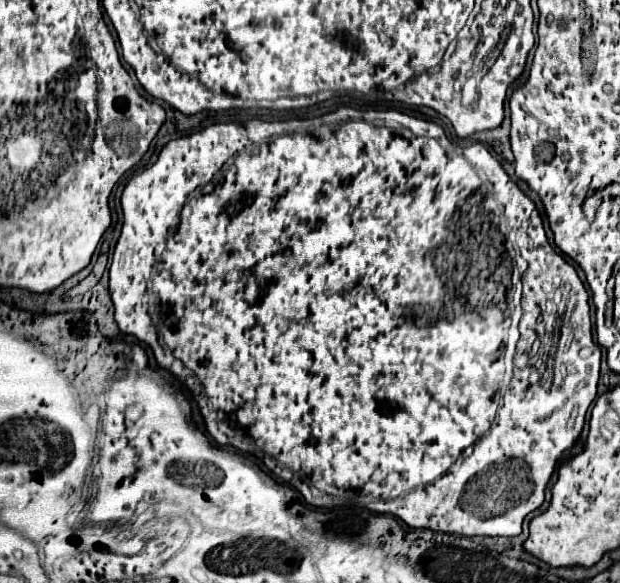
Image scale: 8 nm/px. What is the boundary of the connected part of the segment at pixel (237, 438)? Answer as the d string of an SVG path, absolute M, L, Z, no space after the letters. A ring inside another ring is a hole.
M343 107L343 109L339 109L339 111L333 111L333 112L327 112L327 113L325 113L325 114L324 114L324 115L322 115L322 116L320 116L320 117L319 117L319 119L303 119L303 121L299 121L299 118L292 118L292 119L286 119L286 120L273 120L273 121L271 121L271 123L269 123L269 121L264 121L264 120L261 120L261 119L251 119L251 121L245 121L245 123L219 123L219 125L209 125L209 127L205 127L205 129L201 129L201 131L197 131L197 133L191 133L191 135L187 135L187 137L179 137L179 139L173 139L173 141L169 141L169 143L167 143L167 145L165 145L165 147L163 147L163 149L161 149L161 153L159 153L159 159L157 159L157 161L155 161L155 165L153 165L153 167L149 167L149 169L145 169L145 171L143 171L143 173L139 173L139 175L135 175L135 177L133 177L133 179L131 179L131 181L129 181L129 183L127 183L127 185L125 185L125 189L123 189L123 195L121 195L121 209L123 209L123 227L121 227L121 235L119 235L119 241L117 241L117 245L115 245L115 251L113 251L113 263L111 263L111 269L109 269L109 295L111 295L111 301L113 301L113 307L115 307L115 323L117 323L117 325L119 325L119 329L121 329L121 333L127 333L127 335L133 335L133 337L137 337L137 339L139 339L139 341L143 341L143 343L147 343L147 345L149 345L149 347L151 347L151 349L153 349L153 355L155 355L155 359L157 359L157 361L159 361L159 365L161 365L161 367L167 367L167 371L171 371L171 373L173 373L173 375L175 375L175 377L177 377L177 379L179 379L179 381L181 381L181 383L183 383L183 385L185 385L185 387L187 387L187 389L189 389L189 393L191 393L191 397L193 397L193 399L195 399L195 403L197 403L197 407L199 407L199 403L203 403L203 401L205 401L205 395L207 395L207 397L209 397L209 403L211 403L211 407L213 407L213 413L215 413L215 417L217 417L217 419L213 419L213 421L207 421L207 407L199 407L199 413L201 413L201 415L203 415L203 421L205 421L205 427L207 427L207 431L209 431L209 435L211 435L211 437L213 437L213 439L215 439L215 443L217 443L217 445L231 445L231 447L235 447L235 449L239 449L239 451L243 451L243 453L249 453L249 455L255 455L255 457L259 457L259 459L263 459L263 451L265 451L265 467L267 467L267 469L269 469L269 471L271 471L271 473L273 473L273 475L277 475L277 477L279 477L279 479L283 479L283 481L287 481L287 483L293 483L293 487L295 487L295 489L297 489L297 491L299 491L299 493L301 493L301 495L303 495L303 497L305 497L305 501L307 501L307 503L309 503L309 505L317 505L317 507L321 507L321 505L323 505L323 501L331 501L331 503L335 503L335 505L341 505L341 503L347 503L347 501L353 501L353 499L359 499L359 497L373 497L373 499L377 499L377 501L379 501L379 503L378 503L378 504L377 504L377 505L374 505L374 504L373 504L373 505L369 505L369 509L371 509L371 511L375 511L375 513L391 513L391 515L395 515L395 517L399 517L399 519L401 519L401 521L405 521L405 523L407 523L407 525L409 525L409 527L415 527L415 529L433 529L433 531L443 531L443 533L453 533L453 535L465 535L465 537L473 537L473 535L483 535L483 537L495 537L495 535L503 535L503 537L513 537L513 535L519 535L519 533L521 533L521 523L523 523L523 519L525 519L525 517L527 517L527 515L529 515L529 513L531 513L531 511L535 511L535 509L537 509L537 507L541 507L541 503L543 503L543 501L545 501L545 487L547 487L547 481L549 481L549 477L551 477L551 473L553 473L553 469L555 469L555 465L557 465L557 461L559 461L559 457L561 457L561 455L563 455L563 453L565 453L565 449L569 449L569 447L571 447L571 445L573 445L573 443L575 443L575 441L577 441L577 437L579 437L579 433L581 433L581 429L583 429L583 421L585 421L585 413L587 413L587 409L589 409L589 405L591 405L591 403L593 403L593 399L595 399L595 395L597 395L597 381L599 381L599 363L601 363L601 349L599 349L599 345L597 345L597 343L595 343L595 341L593 341L593 335L591 335L591 315L589 315L589 305L587 305L587 291L585 291L585 287L583 287L583 283L581 283L581 279L579 279L579 277L577 277L577 273L575 273L575 269L573 269L573 267L571 267L571 265L569 265L569 263L567 263L567 261L565 261L565 259L563 259L563 257L561 257L561 255L559 255L559 253L555 253L555 251L553 251L553 249L551 249L551 245L549 245L549 243L547 243L547 237L545 237L545 229L543 229L543 219L541 219L541 215L539 215L539 211L537 211L537 207L535 207L535 203L533 203L533 201L531 201L531 199L529 199L529 197L527 197L527 195L525 195L525 193L523 193L523 191L521 191L521 189L519 189L519 187L517 187L517 183L515 183L515 181L511 181L511 179L509 179L509 175L507 175L507 173L505 173L505 169L503 169L503 167L501 167L501 163L499 163L499 161L497 161L497 159L495 159L495 157L493 157L493 155L491 155L491 153L489 153L489 151L487 151L487 149L485 149L485 147L483 147L483 145L481 145L481 143L475 143L475 145L471 145L471 147L463 147L463 149L461 149L461 147L457 147L457 145L456 145L456 144L455 144L455 145L454 145L454 143L453 143L453 142L452 142L452 141L451 141L451 140L450 140L450 139L449 139L449 138L448 138L448 137L447 137L447 136L446 136L446 134L445 134L445 132L444 132L444 130L443 130L443 128L442 128L442 127L441 127L441 126L440 126L440 125L438 125L438 124L436 124L436 123L434 123L434 122L432 122L432 121L428 121L428 120L424 120L424 119L421 119L421 118L414 118L414 117L412 117L412 116L409 116L409 115L406 115L406 114L402 114L402 113L399 113L399 112L397 112L397 111L394 111L394 110L388 110L388 111L387 111L387 117L386 117L386 119L385 119L385 120L384 120L384 125L383 125L383 123L373 123L373 121L371 121L371 119L365 119L365 117L353 117L353 115L351 115L351 111L349 111L349 109L345 109L345 107ZM507 221L509 221L509 223L511 223L511 229L513 229L513 231L515 231L515 235L517 235L517 245L519 245L519 251L521 251L521 255L523 255L523 259L527 259L527 261L529 261L529 269L527 269L527 270L526 270L526 271L525 271L525 272L524 272L524 274L523 274L523 276L522 276L522 285L523 285L523 289L522 289L522 303L521 303L521 304L522 304L522 310L523 310L523 315L522 315L522 318L521 318L521 321L520 321L520 323L519 323L519 332L520 332L520 338L519 338L519 341L518 341L518 343L517 343L517 344L514 344L514 343L512 343L512 342L511 342L511 339L510 339L510 336L509 336L509 341L507 341L507 347L505 347L505 337L507 337L507 335L509 335L509 330L510 330L510 327L511 327L511 324L512 324L512 313L511 313L511 311L512 311L512 306L513 306L513 307L515 307L515 306L514 306L514 304L511 304L511 303L513 303L513 283L511 283L511 277L513 277L513 267L515 267L515 261L513 261L513 255L515 255L515 253L517 253L517 247L515 247L515 235L511 235L511 229L509 229L509 225L507 225ZM159 239L161 239L161 243L163 243L163 249L161 249L161 253L159 253L159 255L155 255L155 263L153 263L153 271L157 271L157 273L155 273L155 275L153 275L153 281L151 281L151 279L149 279L149 277L151 277L151 247L155 247L155 243L157 243L157 241L159 241ZM163 251L165 251L165 263L163 263L163 261L159 261L159 257L161 257L161 255L163 255ZM147 293L149 293L149 297L153 297L153 317L151 317L151 315L149 315L149 307L151 307L151 303L149 303L149 301L151 301L151 299L149 299L149 297L147 297ZM538 319L543 319L543 321L539 321L539 323L543 323L543 325L541 325L541 327L543 327L543 329L541 329L541 333L539 333L539 331L536 331L536 325L537 325L537 324L538 324ZM475 331L479 331L479 335L483 335L483 339L479 339L479 351L475 351ZM159 337L161 337L161 339L163 339L163 343L165 343L165 345L167 345L167 347L169 347L169 349L171 349L171 351L163 351L163 347L159 347ZM534 341L535 341L535 343L539 343L539 359L527 359L527 355L529 355L529 353L530 353L530 351L531 351L531 349L537 349L537 347L532 347L532 345L533 345L533 343L534 343ZM518 357L519 357L519 359L523 359L523 361L527 361L527 365L518 365L518 364L515 364L515 362L514 362L514 358L516 358L516 359L518 359ZM510 365L511 365L511 366L513 366L513 376L512 376L512 378L511 378L511 383L509 383L509 387L507 387L507 395L506 395L506 393L505 393L505 394L504 394L504 395L503 395L503 396L501 396L501 395L500 395L500 394L499 394L499 390L500 390L500 389L502 389L502 385L503 385L503 379L505 379L505 374L506 374L506 372L505 372L505 371L506 371L506 370L507 370L507 368L508 368L508 367L509 367L509 366L510 366Z

